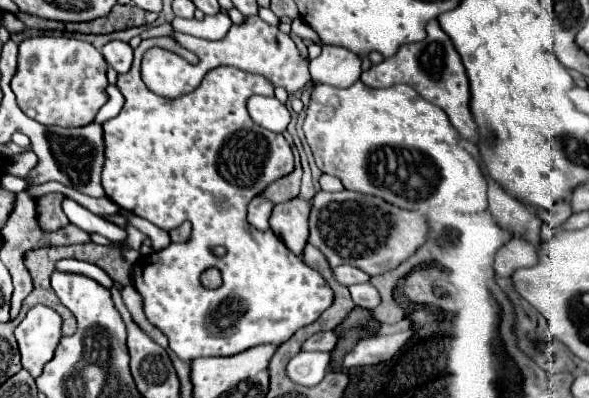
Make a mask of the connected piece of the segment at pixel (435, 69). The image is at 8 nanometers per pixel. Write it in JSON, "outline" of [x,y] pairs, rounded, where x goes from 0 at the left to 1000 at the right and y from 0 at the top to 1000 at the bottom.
{"outline":[[[732,50],[725,60],[722,101],[681,116],[671,141],[654,146],[647,161],[630,166],[623,181],[616,181],[613,206],[623,216],[633,216],[633,221],[660,221],[677,206],[694,211],[698,221],[705,221],[711,231],[711,241],[718,241],[722,251],[728,251],[728,256],[742,261],[749,276],[756,276],[756,286],[762,291],[769,322],[779,332],[783,347],[789,347],[796,357],[810,357],[810,312],[806,312],[806,302],[800,291],[800,271],[796,271],[796,251],[800,251],[796,201],[793,201],[786,156],[766,111],[766,95],[745,70],[742,50]]]}

